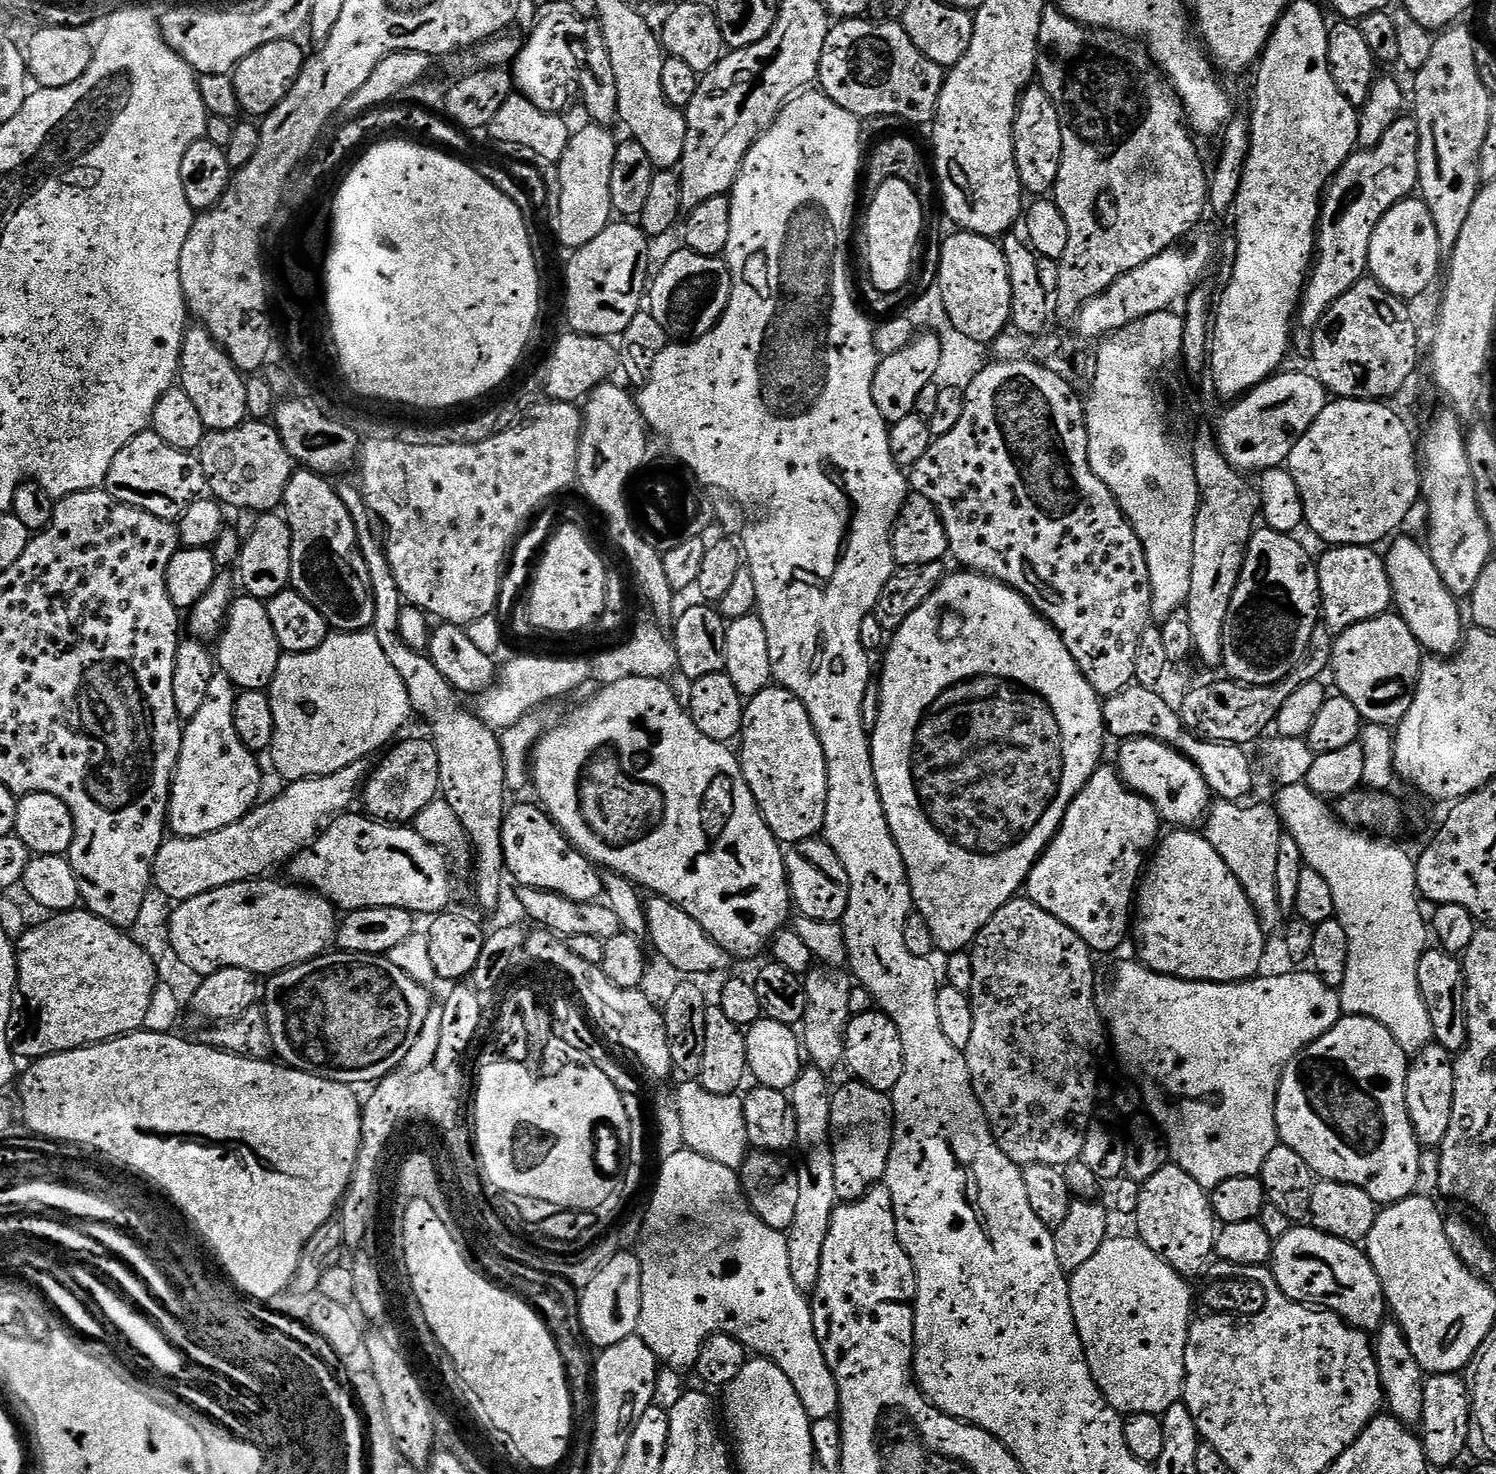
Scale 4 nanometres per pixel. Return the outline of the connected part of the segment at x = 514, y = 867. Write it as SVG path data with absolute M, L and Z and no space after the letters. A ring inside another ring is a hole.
M514 803L507 809L501 830L504 867L521 888L544 888L576 902L591 904L604 895L601 869L581 854L564 837L564 831L554 823L543 807Z

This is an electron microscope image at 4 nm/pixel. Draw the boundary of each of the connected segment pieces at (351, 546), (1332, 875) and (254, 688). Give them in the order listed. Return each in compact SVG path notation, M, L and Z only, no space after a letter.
M293 471L286 486L283 515L292 532L292 579L291 587L300 592L326 618L329 629L337 632L366 632L374 623L374 590L368 569L365 549L360 549L362 537L357 532L350 510L342 502L333 481L319 472Z
M1283 808L1279 809L1280 823L1286 829L1287 835L1298 842L1298 850L1302 850L1302 858L1307 867L1318 870L1322 878L1330 885L1330 890L1334 893L1334 906L1336 907L1335 919L1342 922L1342 930L1346 930L1346 938L1350 938L1350 958L1346 966L1346 978L1343 986L1340 987L1340 1011L1350 1016L1365 1016L1374 1018L1394 1034L1398 1046L1402 1046L1404 1051L1409 1054L1421 1052L1426 1045L1433 1043L1432 1027L1430 1026L1430 1014L1426 1014L1426 1002L1422 1002L1422 994L1418 990L1418 962L1422 958L1424 949L1430 944L1430 928L1424 924L1422 917L1418 914L1418 893L1416 890L1416 861L1413 853L1408 853L1406 849L1399 848L1396 844L1391 844L1391 839L1377 838L1364 830L1357 830L1355 827L1346 826L1335 811L1328 808Z
M247 594L233 599L224 625L224 631L219 637L218 668L232 679L237 689L245 692L258 692L267 689L278 670L278 662L282 649L272 619L268 613L265 601L255 600Z

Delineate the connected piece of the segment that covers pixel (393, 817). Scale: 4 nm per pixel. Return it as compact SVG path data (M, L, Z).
M431 739L403 740L387 753L389 756L377 768L375 765L371 769L362 789L363 811L371 819L399 825L415 821L417 814L426 810L428 803L437 799L441 791L438 754Z

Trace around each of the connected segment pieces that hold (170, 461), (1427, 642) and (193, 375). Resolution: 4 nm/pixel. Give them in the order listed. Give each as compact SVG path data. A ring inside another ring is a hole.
M145 430L118 450L118 458L114 458L108 471L106 488L118 502L146 510L154 518L176 522L194 501L205 495L207 483L199 455L178 450L162 442L156 432Z
M1400 534L1387 545L1386 563L1388 577L1392 583L1392 598L1395 611L1404 619L1425 653L1441 658L1459 652L1466 635L1464 620L1460 617L1461 601L1442 582L1438 566L1434 566L1432 555L1423 543Z
M203 326L189 327L184 333L178 384L186 390L186 394L190 394L198 415L209 432L234 430L249 419L245 377L228 357L228 351Z

